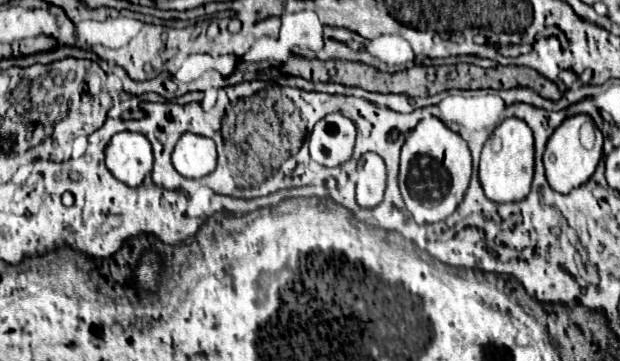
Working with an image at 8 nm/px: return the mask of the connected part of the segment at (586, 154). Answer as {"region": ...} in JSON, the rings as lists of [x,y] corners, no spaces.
{"region":[[[576,115],[576,117],[568,117],[556,131],[554,135],[548,139],[546,151],[544,151],[544,167],[546,167],[546,179],[550,183],[550,187],[558,193],[570,193],[572,189],[584,185],[592,173],[596,171],[600,159],[602,159],[602,141],[596,141],[596,147],[586,149],[580,143],[580,127],[584,123],[590,123],[588,115]]]}

